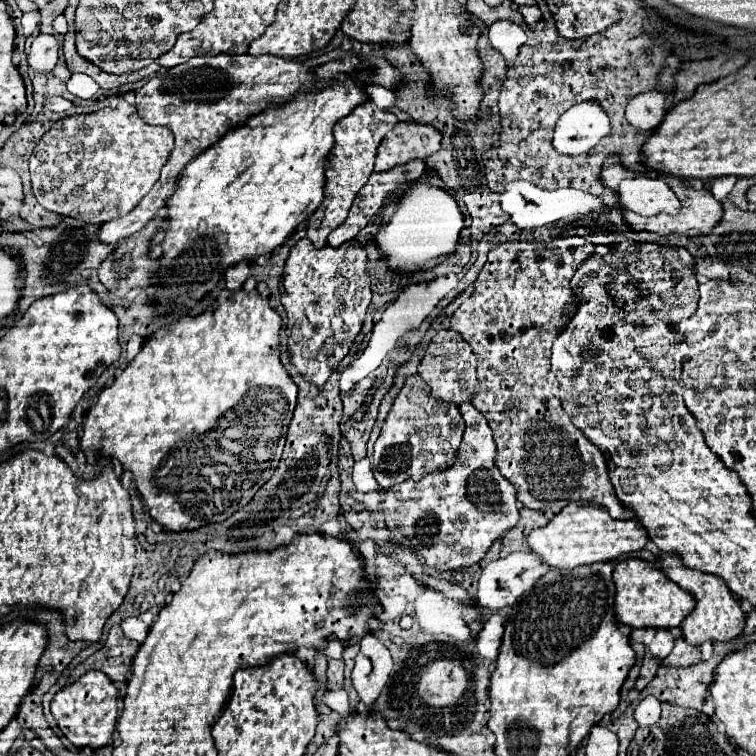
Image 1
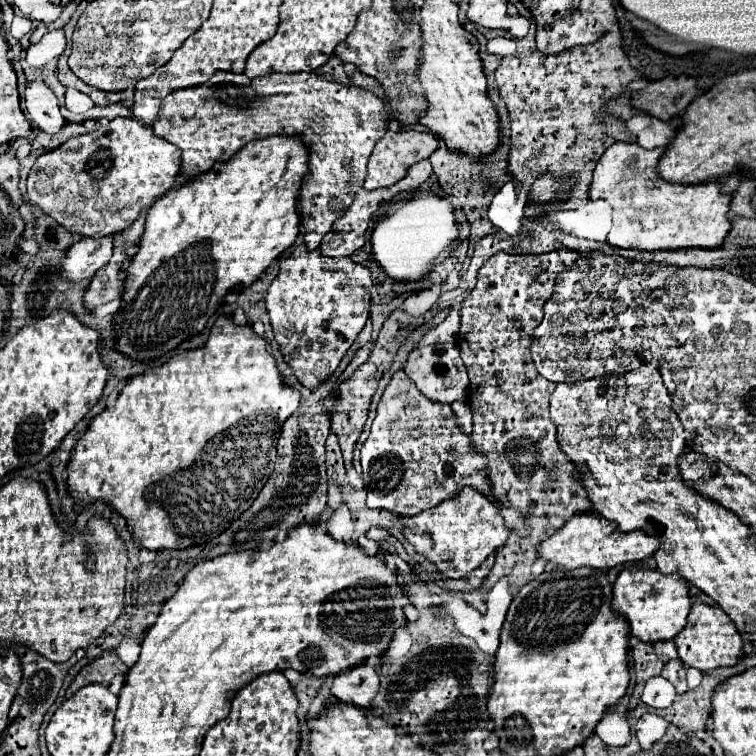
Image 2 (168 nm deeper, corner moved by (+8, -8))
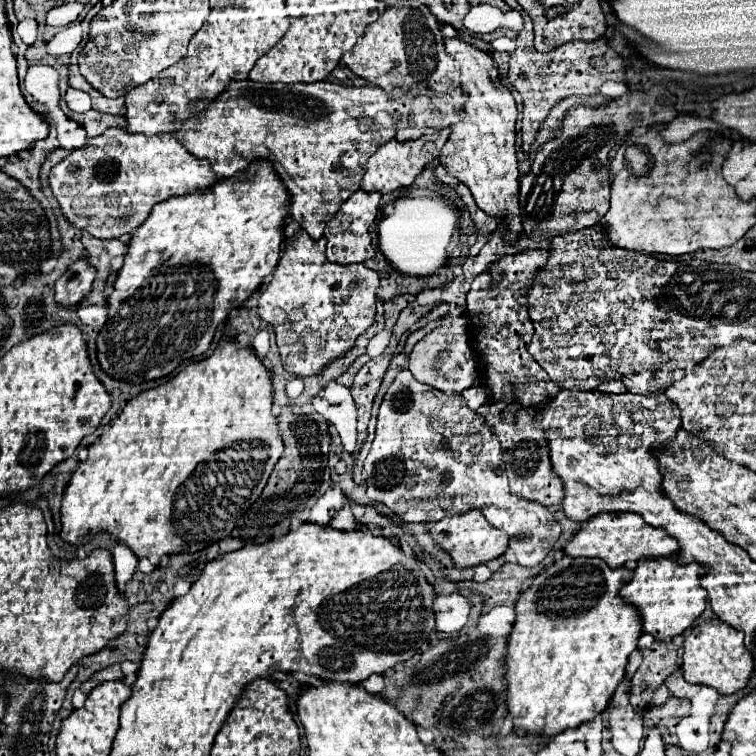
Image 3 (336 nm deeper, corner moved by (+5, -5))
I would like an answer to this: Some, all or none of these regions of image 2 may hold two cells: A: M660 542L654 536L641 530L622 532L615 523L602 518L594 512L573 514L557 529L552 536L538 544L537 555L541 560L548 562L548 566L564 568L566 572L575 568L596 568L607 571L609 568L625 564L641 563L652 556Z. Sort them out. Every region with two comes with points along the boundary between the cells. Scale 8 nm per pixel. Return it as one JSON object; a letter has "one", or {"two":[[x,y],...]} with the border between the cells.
{"A":"one"}

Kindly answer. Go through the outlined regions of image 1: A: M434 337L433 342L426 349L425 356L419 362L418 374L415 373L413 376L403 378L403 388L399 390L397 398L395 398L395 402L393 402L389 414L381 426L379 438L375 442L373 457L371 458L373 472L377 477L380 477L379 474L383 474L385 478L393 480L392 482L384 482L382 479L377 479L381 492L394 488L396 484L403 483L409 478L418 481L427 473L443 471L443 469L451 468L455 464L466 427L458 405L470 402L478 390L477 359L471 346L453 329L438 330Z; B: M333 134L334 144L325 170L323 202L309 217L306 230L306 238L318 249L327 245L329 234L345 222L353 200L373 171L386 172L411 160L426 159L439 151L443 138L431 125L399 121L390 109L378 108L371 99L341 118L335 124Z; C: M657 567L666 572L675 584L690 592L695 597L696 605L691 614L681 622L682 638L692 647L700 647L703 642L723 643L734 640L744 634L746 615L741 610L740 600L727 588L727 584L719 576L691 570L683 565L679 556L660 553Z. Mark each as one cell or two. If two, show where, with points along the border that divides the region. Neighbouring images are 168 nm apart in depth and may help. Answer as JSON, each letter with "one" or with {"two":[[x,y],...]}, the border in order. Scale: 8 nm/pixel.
{"A":{"two":[[419,374],[434,397],[457,405]]},"B":{"two":[[400,121],[378,144],[373,162],[374,170]]},"C":"one"}

